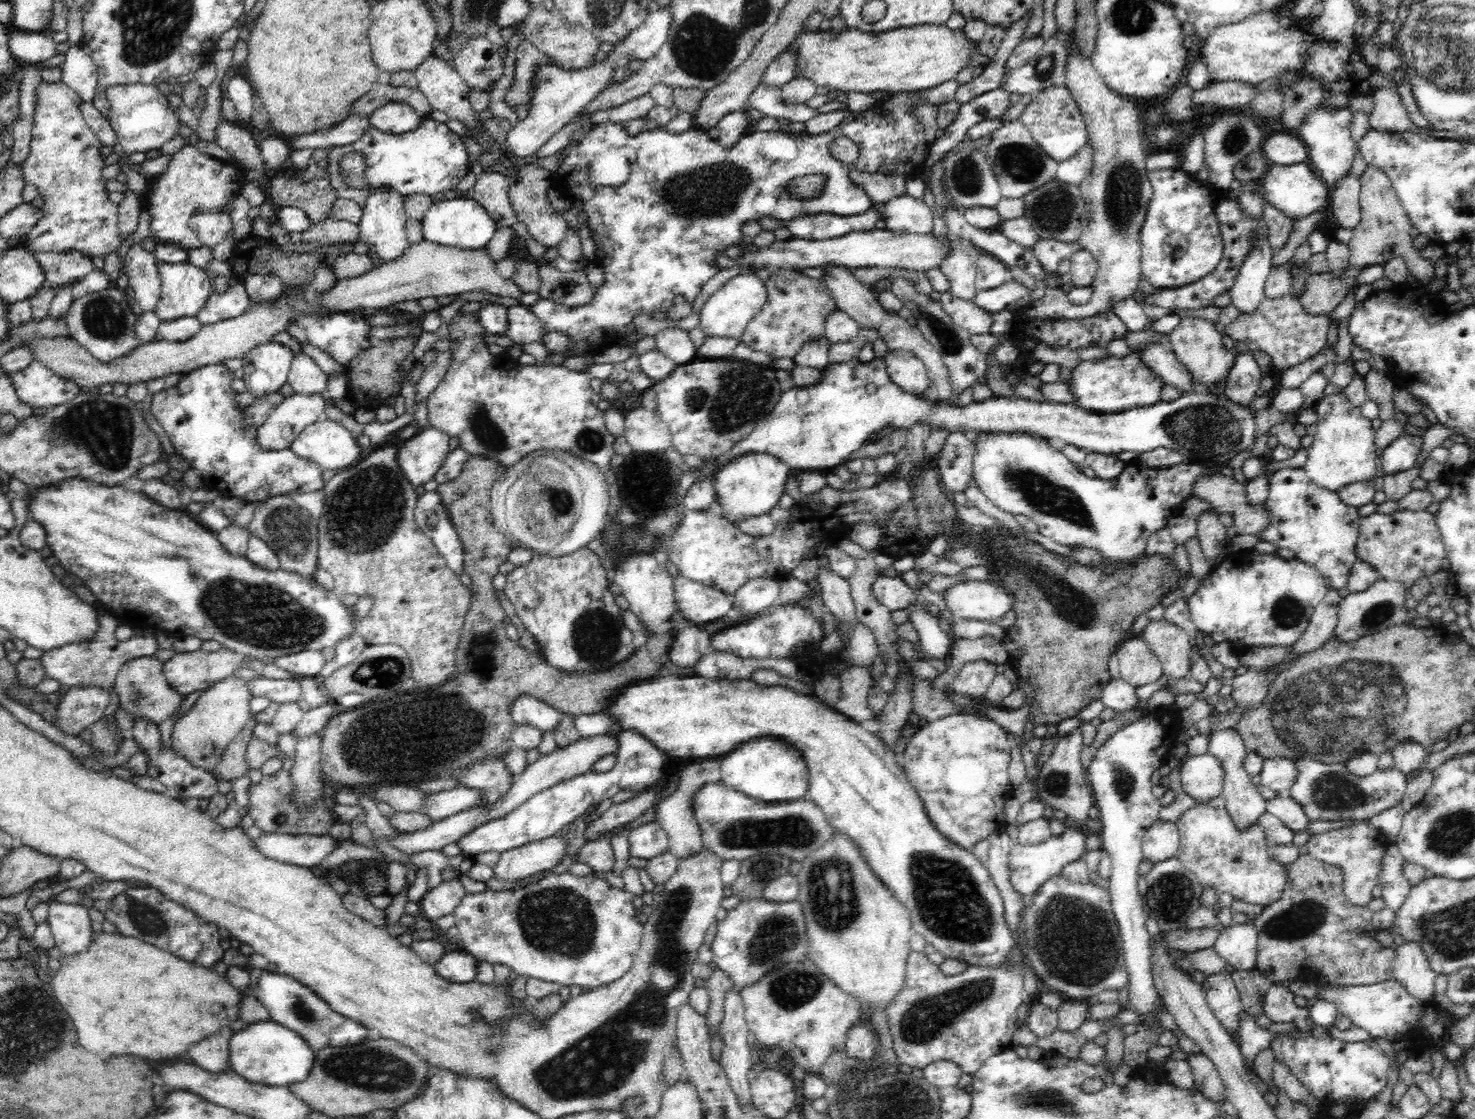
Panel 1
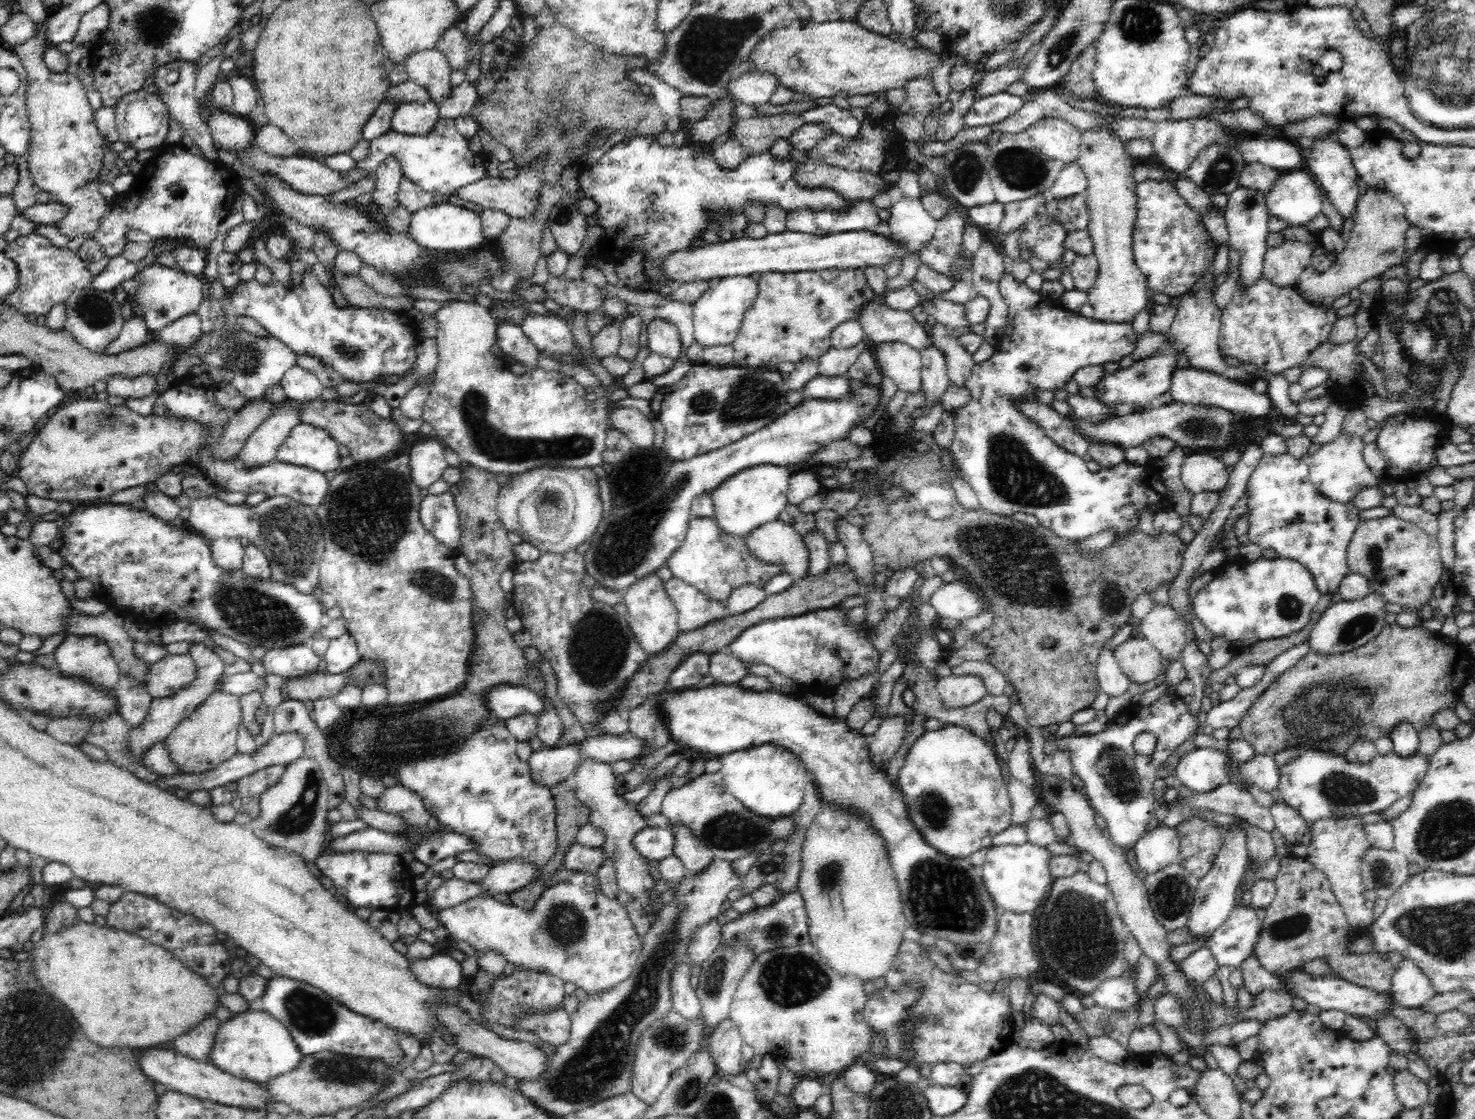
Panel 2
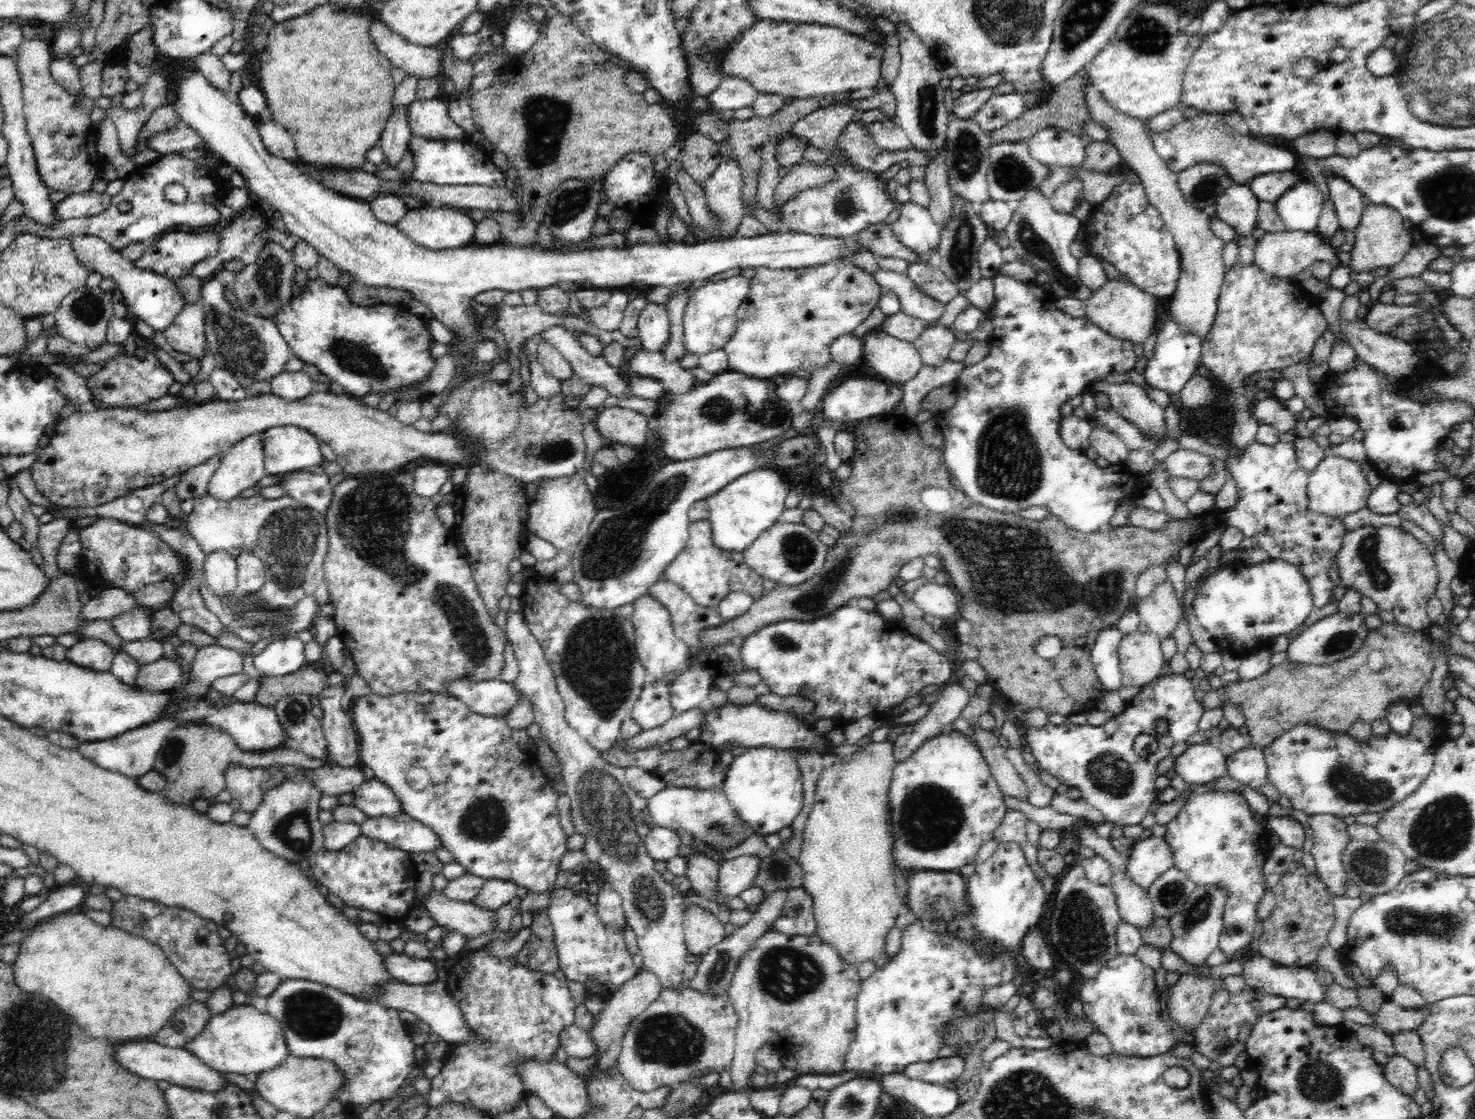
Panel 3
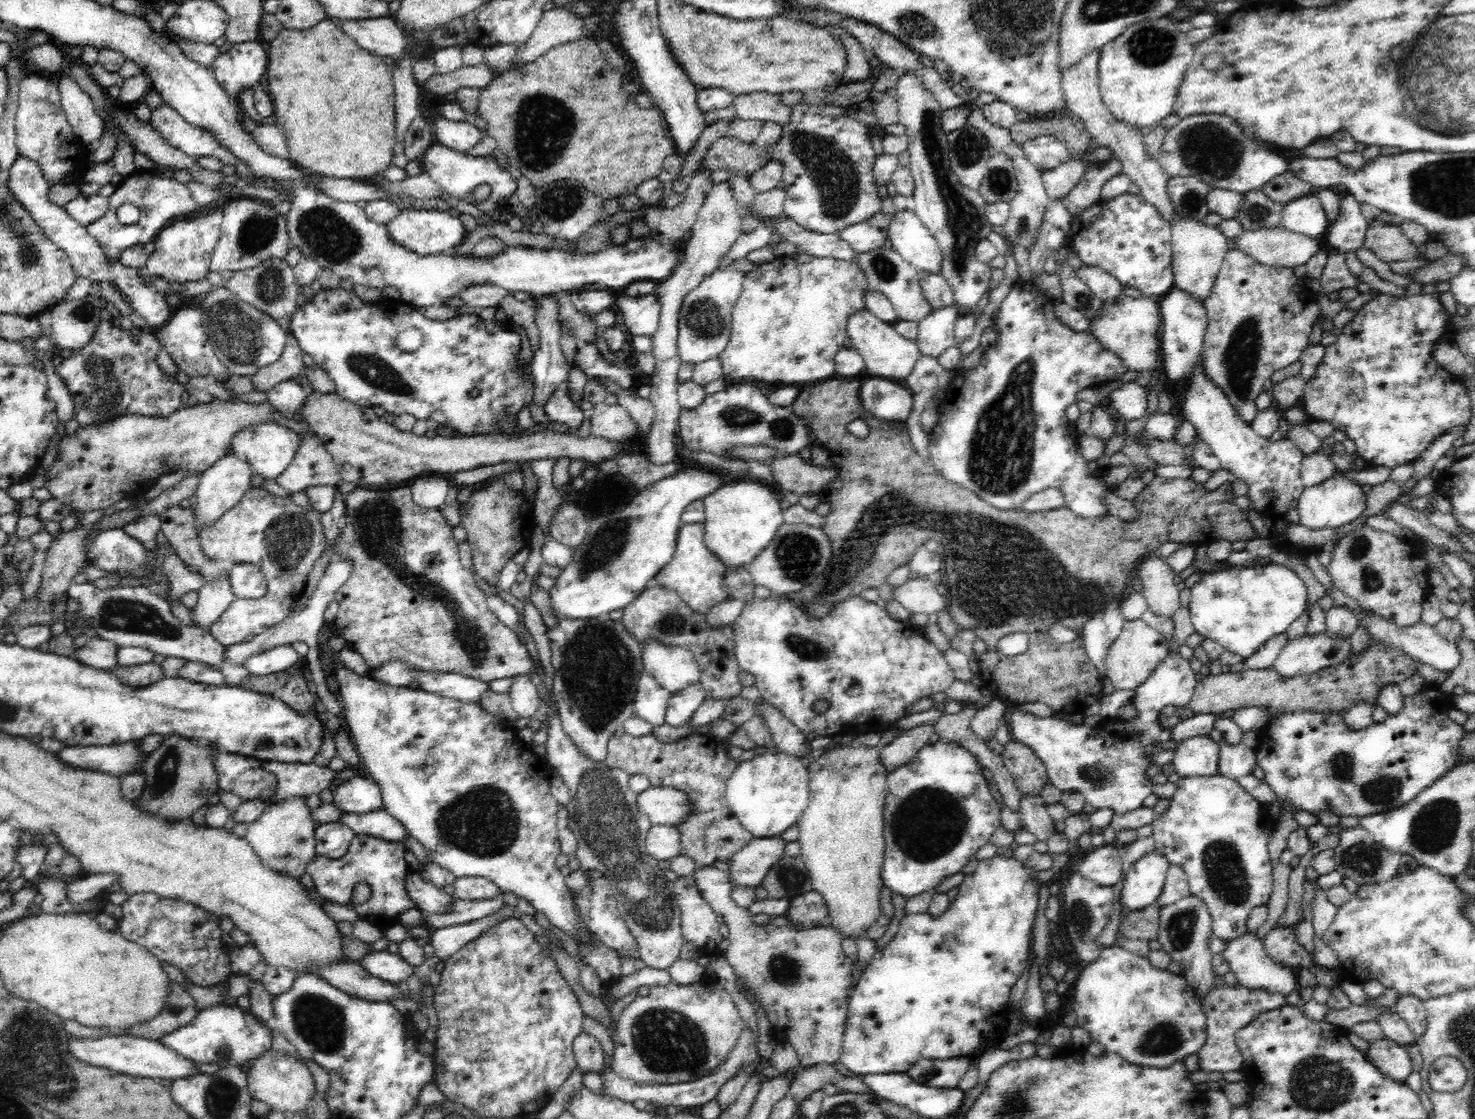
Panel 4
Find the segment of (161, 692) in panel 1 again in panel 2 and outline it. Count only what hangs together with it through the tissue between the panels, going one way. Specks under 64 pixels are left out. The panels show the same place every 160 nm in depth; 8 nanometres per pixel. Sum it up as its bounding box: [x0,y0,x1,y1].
[66,607,150,685]

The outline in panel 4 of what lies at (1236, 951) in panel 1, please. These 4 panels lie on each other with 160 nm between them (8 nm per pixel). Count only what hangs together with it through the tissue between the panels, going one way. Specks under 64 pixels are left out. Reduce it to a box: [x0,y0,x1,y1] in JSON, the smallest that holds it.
[1152,775,1277,941]

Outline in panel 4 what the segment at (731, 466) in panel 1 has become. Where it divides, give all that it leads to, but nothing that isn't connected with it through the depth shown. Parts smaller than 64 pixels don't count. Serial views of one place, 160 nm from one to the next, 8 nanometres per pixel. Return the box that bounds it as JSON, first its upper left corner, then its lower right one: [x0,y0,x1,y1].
[703,479,784,567]

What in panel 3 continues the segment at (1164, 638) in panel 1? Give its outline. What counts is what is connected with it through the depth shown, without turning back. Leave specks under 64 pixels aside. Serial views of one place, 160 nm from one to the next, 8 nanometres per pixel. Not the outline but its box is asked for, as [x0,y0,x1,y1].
[1135,579,1182,639]

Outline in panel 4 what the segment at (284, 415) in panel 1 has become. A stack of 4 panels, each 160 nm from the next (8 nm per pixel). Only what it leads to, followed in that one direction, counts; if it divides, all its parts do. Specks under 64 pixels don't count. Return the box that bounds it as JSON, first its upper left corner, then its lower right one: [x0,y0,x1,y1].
[193,451,254,542]

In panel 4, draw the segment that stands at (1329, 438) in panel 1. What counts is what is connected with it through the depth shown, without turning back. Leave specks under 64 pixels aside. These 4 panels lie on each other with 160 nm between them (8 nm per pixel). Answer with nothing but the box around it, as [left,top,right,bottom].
[1298,470,1366,529]

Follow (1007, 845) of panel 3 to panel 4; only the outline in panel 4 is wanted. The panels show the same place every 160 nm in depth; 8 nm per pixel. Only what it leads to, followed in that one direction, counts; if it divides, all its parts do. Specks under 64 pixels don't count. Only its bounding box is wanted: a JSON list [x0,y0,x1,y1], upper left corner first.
[839,853,1038,1075]

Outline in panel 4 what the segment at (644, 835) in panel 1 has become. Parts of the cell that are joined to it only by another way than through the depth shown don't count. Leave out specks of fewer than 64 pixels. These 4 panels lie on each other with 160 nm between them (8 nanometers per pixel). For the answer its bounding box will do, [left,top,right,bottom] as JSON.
[645,826,681,861]

